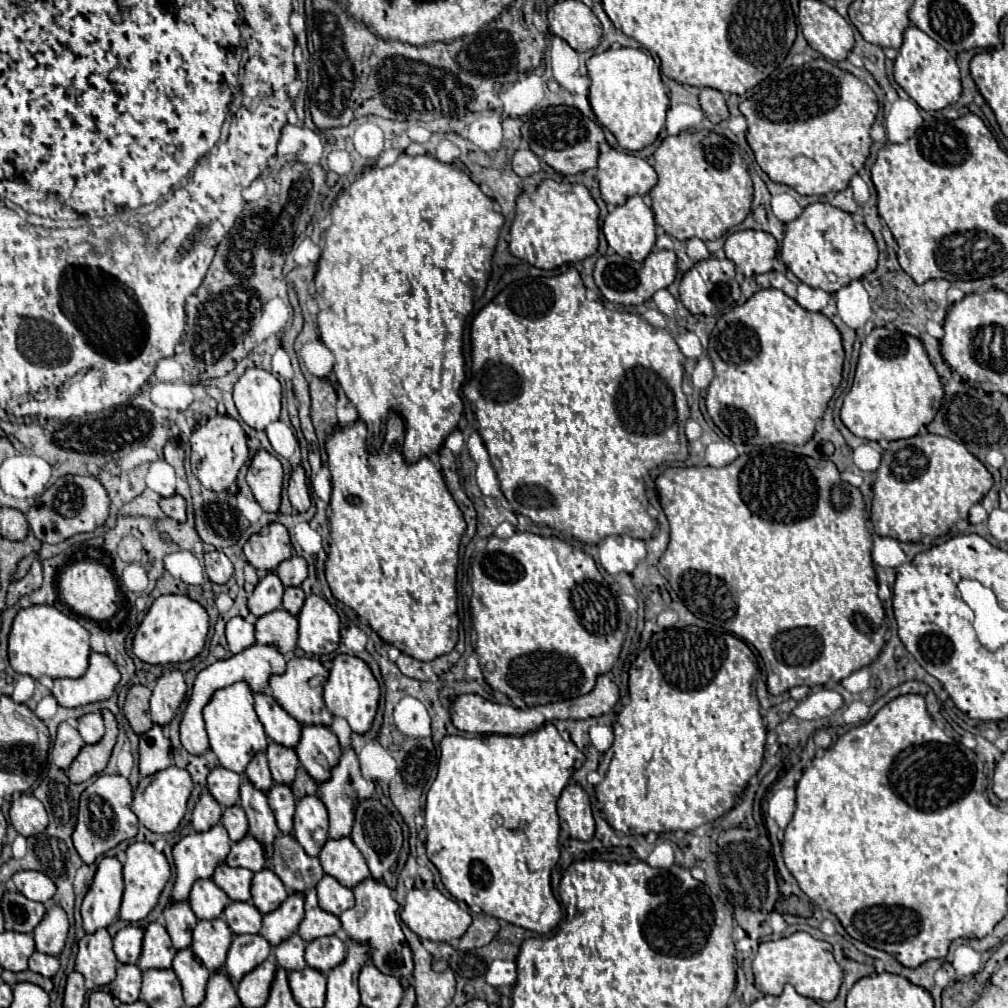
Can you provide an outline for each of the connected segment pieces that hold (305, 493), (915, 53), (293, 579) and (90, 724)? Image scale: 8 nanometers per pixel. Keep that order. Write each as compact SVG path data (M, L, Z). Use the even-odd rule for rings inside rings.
M301 465L293 467L291 477L289 477L289 501L297 511L307 511L311 505L311 495L309 495L309 487L307 487L307 477L305 477L305 469Z
M909 25L903 35L903 45L895 59L893 75L899 87L925 111L939 111L959 101L961 77L955 59L937 41L933 41L915 25Z
M291 555L289 559L285 559L285 561L279 563L277 575L279 575L279 579L283 581L285 587L289 587L289 585L297 587L307 577L307 563L299 555Z
M87 713L87 715L81 715L77 719L77 729L83 737L85 743L95 743L103 737L105 729L103 729L103 717L101 713Z

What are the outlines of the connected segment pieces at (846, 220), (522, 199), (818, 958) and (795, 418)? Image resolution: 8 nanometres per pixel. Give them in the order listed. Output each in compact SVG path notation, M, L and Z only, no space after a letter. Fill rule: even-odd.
M811 203L805 211L785 225L781 259L787 269L805 285L827 293L839 291L853 279L861 279L877 267L877 243L871 231L853 219L853 215L829 205Z
M543 179L533 193L521 193L517 197L509 241L509 253L513 257L519 257L539 269L555 269L565 263L577 263L587 259L597 251L597 245L599 245L599 207L591 199L591 193L587 191L585 185Z
M793 933L789 937L781 937L775 941L767 941L759 945L759 951L753 961L755 987L767 995L779 995L787 983L795 987L795 991L803 997L815 1001L833 1001L839 993L839 985L843 981L843 971L833 959L833 947L827 941L817 941L809 933Z
M761 289L743 305L721 315L709 335L707 355L715 367L715 379L705 397L707 413L711 409L713 423L733 443L749 445L805 445L813 437L817 421L823 417L829 399L841 383L845 359L837 327L823 313L803 309L779 289Z

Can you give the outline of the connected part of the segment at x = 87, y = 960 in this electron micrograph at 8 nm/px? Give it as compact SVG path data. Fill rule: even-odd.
M97 929L95 933L83 935L83 939L79 941L75 969L95 987L101 987L115 979L117 957L113 953L107 929Z

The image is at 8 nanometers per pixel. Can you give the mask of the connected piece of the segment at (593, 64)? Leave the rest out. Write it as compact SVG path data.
M609 47L589 57L587 69L591 79L589 103L599 123L609 129L627 151L639 151L651 145L665 129L665 113L669 109L669 97L653 57L641 49Z

